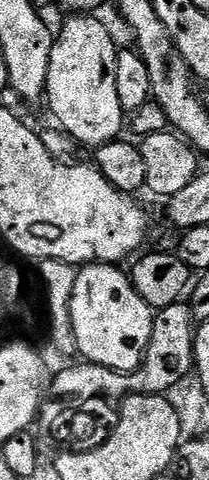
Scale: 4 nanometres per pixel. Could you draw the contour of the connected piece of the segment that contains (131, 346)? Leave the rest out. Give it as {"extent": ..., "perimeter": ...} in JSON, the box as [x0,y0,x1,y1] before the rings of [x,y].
{"extent":[70,264,156,372],"perimeter":[[[87,264],[77,269],[70,302],[71,330],[83,361],[99,364],[114,372],[135,372],[146,357],[156,312],[148,306],[148,302],[144,302],[144,298],[140,298],[133,279],[127,273],[125,276],[120,269],[113,264]]]}

